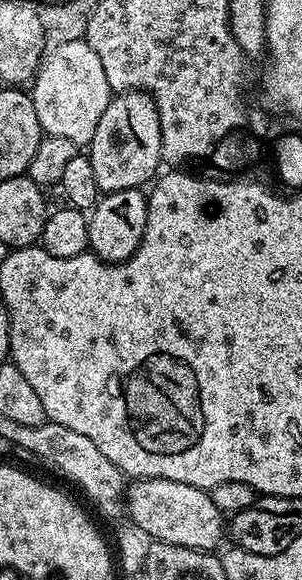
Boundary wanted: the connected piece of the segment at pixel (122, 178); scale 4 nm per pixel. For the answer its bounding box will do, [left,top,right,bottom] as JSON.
[87,91,161,194]

